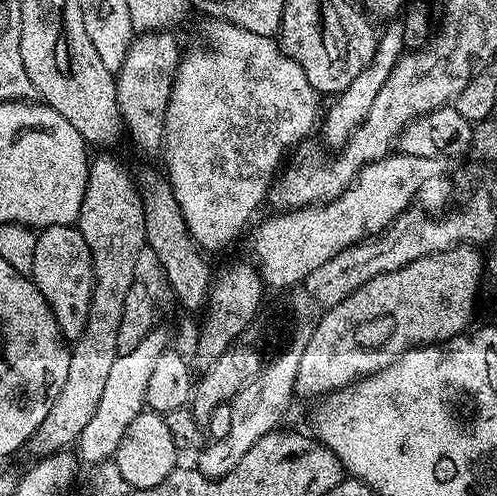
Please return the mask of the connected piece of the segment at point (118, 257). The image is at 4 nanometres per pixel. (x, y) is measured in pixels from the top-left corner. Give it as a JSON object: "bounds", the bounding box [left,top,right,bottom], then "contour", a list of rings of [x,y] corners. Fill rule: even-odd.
{"bounds":[25,152,147,460],"contour":[[[99,152],[90,159],[89,176],[85,200],[81,204],[77,229],[85,240],[85,244],[91,253],[93,264],[93,292],[89,306],[89,320],[85,324],[85,332],[81,332],[79,338],[74,339],[70,347],[71,359],[69,360],[69,376],[65,380],[65,388],[57,396],[53,408],[49,408],[49,416],[41,420],[37,432],[28,440],[25,454],[31,460],[42,460],[51,454],[57,454],[61,450],[74,447],[78,443],[81,432],[89,420],[97,412],[97,404],[101,404],[101,392],[105,392],[105,380],[109,380],[109,372],[113,368],[115,359],[119,357],[117,352],[117,327],[121,324],[121,311],[125,305],[125,295],[129,288],[137,284],[135,269],[139,266],[139,257],[147,246],[147,233],[145,232],[145,208],[143,207],[143,195],[140,193],[136,179],[130,174],[111,152]]]}

